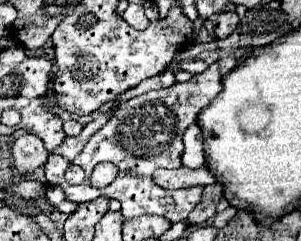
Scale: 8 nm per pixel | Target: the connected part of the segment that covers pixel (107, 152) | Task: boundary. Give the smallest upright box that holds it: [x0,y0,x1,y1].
[46,65,222,221]

